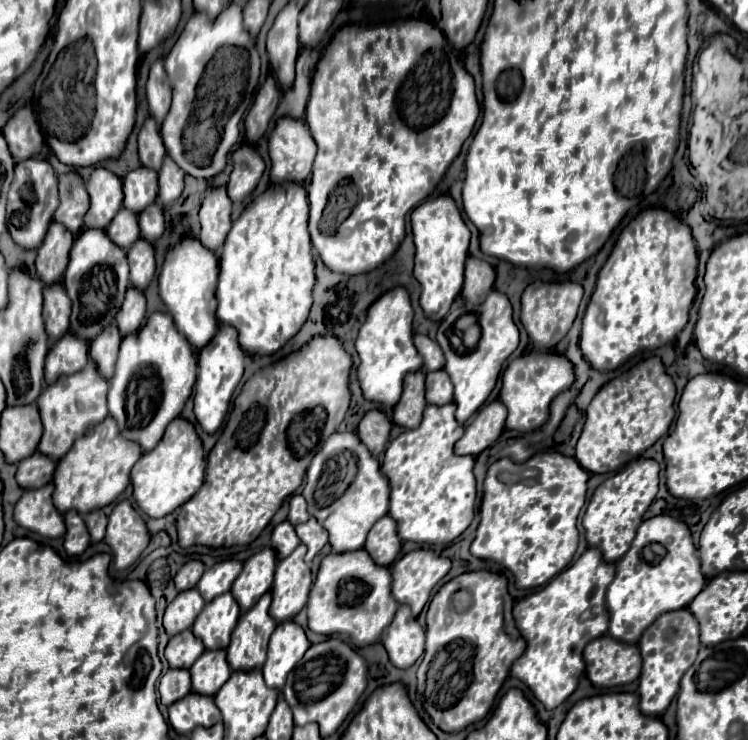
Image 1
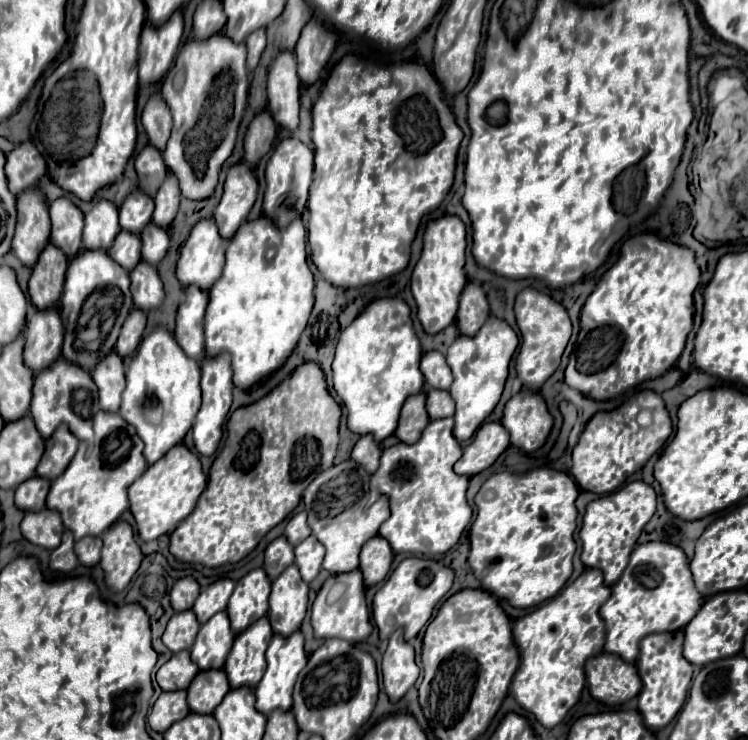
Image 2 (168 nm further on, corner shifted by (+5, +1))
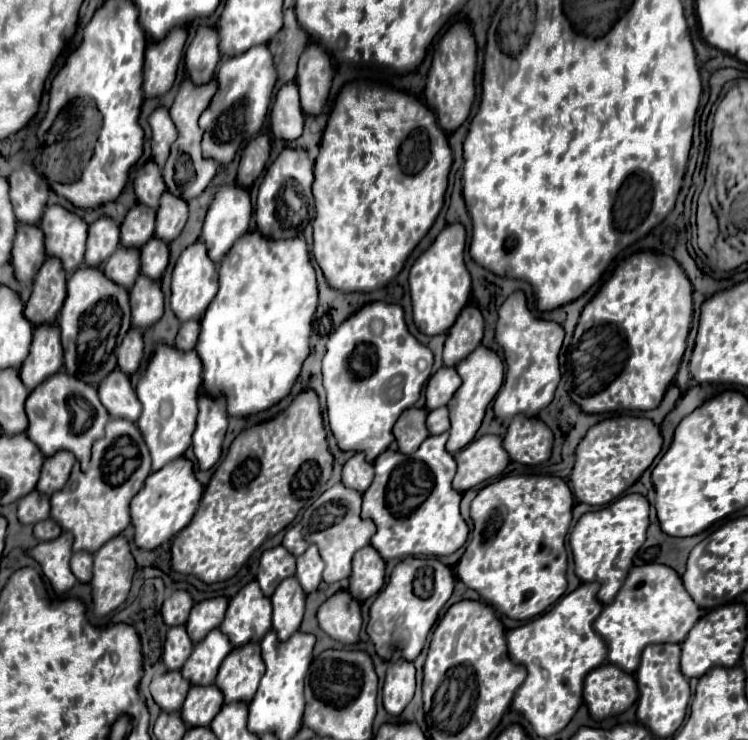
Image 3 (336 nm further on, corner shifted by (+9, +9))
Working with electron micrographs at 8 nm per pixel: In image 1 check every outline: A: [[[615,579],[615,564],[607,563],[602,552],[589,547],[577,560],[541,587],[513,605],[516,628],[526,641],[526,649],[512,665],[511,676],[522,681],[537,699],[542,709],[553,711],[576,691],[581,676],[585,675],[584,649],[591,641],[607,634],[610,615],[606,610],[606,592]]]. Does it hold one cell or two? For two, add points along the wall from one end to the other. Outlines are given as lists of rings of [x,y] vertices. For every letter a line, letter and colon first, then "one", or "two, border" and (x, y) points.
A: one

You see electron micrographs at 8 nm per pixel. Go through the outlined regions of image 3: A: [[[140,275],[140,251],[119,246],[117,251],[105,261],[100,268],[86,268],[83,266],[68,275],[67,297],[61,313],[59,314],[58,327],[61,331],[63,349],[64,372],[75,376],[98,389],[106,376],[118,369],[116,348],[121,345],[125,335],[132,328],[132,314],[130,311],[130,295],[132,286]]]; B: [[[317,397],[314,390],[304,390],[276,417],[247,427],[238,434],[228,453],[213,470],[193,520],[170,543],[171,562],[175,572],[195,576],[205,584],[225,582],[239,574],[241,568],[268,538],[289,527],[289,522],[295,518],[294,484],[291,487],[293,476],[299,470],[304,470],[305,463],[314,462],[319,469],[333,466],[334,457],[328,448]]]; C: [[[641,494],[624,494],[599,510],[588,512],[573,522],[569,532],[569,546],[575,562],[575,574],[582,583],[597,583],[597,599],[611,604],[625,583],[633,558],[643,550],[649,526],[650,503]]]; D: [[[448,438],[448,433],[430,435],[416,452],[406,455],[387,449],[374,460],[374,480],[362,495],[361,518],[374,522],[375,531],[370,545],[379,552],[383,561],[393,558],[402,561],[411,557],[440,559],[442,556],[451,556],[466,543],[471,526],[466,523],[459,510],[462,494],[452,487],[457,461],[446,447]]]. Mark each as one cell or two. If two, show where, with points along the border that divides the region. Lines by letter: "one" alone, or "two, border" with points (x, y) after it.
A: two, border (102, 267), (102, 271), (114, 283), (120, 284), (128, 291)
B: one
C: one
D: one

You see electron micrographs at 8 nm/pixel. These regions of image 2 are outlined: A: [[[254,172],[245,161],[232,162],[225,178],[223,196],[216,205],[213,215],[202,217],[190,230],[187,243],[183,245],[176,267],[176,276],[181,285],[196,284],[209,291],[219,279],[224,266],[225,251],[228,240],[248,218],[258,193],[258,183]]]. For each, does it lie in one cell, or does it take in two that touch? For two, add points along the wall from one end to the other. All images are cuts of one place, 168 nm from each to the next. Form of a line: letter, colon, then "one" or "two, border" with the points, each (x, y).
A: two, border (212, 215), (218, 232), (227, 241)

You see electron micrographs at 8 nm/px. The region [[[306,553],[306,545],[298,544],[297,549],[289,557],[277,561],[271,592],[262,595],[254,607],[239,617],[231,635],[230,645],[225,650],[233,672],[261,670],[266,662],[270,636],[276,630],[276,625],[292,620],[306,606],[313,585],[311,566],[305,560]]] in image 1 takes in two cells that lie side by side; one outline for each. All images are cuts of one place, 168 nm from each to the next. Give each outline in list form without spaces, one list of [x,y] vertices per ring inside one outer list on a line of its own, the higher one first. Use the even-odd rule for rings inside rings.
[[[298,544],[289,557],[277,561],[269,609],[276,624],[292,620],[308,602],[313,578],[311,566],[305,560],[306,553],[306,545]]]
[[[266,592],[247,613],[242,613],[225,650],[233,672],[261,670],[267,658],[276,621],[270,616],[271,592]]]

